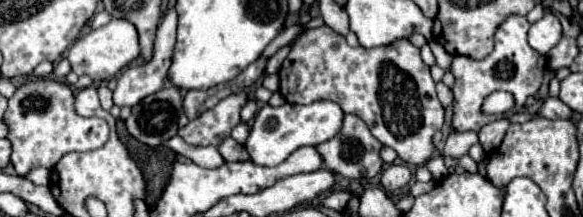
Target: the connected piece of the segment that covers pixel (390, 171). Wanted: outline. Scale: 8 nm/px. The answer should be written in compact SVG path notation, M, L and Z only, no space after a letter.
M390 164L384 172L382 172L382 188L386 192L394 192L398 188L408 186L412 180L412 172L408 170L406 164Z

